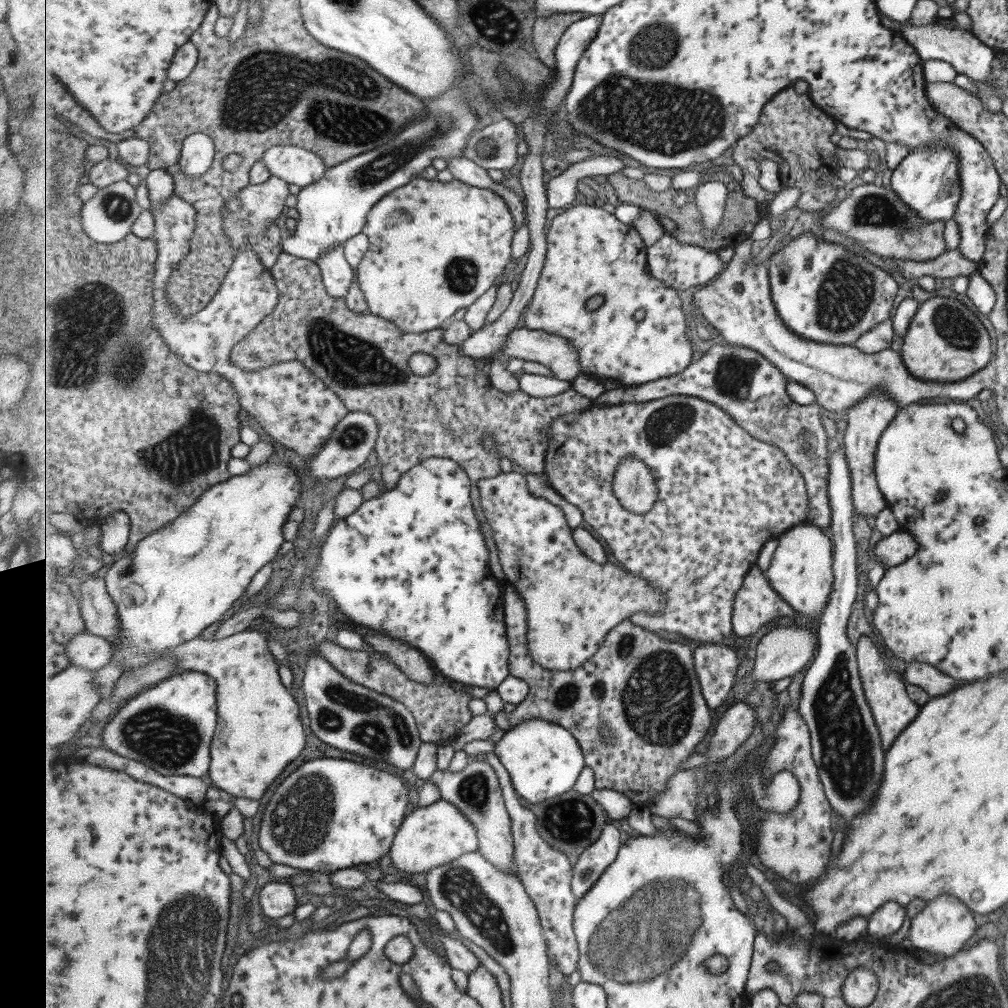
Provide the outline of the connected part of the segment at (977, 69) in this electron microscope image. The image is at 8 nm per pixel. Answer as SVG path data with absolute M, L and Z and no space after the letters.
M954 23L950 26L912 26L907 25L901 30L902 37L909 43L918 54L921 60L927 60L934 58L947 64L950 64L956 74L965 74L971 80L977 80L977 82L983 82L991 86L991 63L994 61L993 49L985 46L974 34L967 31L961 31L959 27L954 26Z

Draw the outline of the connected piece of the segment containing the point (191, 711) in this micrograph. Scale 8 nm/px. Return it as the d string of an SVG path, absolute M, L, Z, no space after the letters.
M187 671L181 675L163 677L153 688L139 694L121 707L112 719L105 723L101 739L112 754L132 758L151 766L157 772L171 775L203 778L210 773L212 744L218 728L218 682L211 675Z

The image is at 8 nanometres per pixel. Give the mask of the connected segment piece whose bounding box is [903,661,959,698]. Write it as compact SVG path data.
M917 661L905 663L903 677L909 684L919 686L930 698L947 694L959 685L959 682L945 676L933 666L917 663Z

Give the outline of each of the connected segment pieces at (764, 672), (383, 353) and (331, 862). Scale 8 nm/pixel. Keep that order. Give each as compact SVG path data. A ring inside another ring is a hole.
M775 627L759 640L756 646L756 656L754 658L754 679L759 682L775 682L789 679L799 674L805 666L807 660L813 657L813 650L817 645L818 638L809 632L809 628L803 627Z
M283 252L271 274L275 277L281 302L275 308L274 314L267 317L255 332L235 345L231 351L231 362L245 370L259 370L293 360L302 362L343 399L350 412L367 411L374 414L380 428L375 451L386 490L393 490L406 472L424 460L433 457L451 457L455 460L471 480L473 512L481 524L485 546L489 550L489 570L495 578L507 581L492 530L484 517L480 481L498 477L502 473L502 458L512 459L526 472L531 471L539 475L545 473L546 450L549 447L546 432L550 429L550 424L566 414L589 410L595 404L594 400L581 396L572 387L548 397L529 396L520 389L512 393L499 390L490 377L479 374L479 368L475 363L477 358L466 355L460 345L445 342L445 329L438 328L421 334L406 333L386 318L371 312L363 314L353 312L347 307L346 300L330 296L324 285L322 271L315 261ZM414 352L437 357L438 367L431 376L419 376L411 370L409 358ZM486 434L493 436L498 451L490 451L483 446Z
M351 760L305 762L272 794L259 832L259 845L275 863L331 873L388 856L409 808L407 778Z

